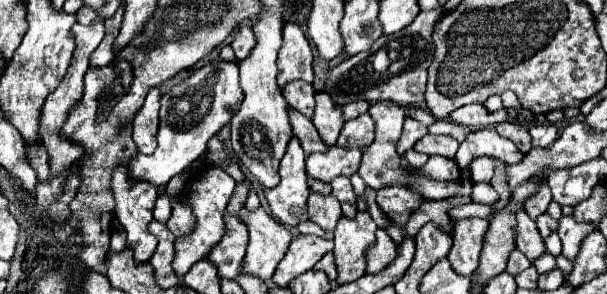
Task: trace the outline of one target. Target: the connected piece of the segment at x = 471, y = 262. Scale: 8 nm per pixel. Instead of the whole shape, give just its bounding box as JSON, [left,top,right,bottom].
[448,218,488,276]

